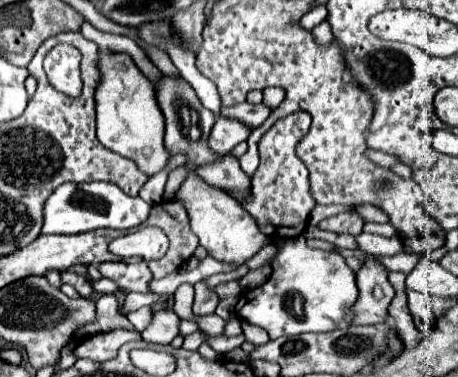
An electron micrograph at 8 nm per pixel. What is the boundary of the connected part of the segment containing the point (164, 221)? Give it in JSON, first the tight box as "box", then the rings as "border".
{"box":[121,200,198,278],"border":[[[166,200],[160,204],[154,204],[150,210],[150,218],[135,228],[121,231],[122,235],[135,232],[137,229],[146,226],[160,226],[166,236],[170,238],[170,250],[164,258],[150,262],[150,272],[154,278],[164,278],[172,272],[176,272],[196,250],[198,238],[190,230],[190,220],[186,214],[186,208],[182,206],[182,200]]]}

